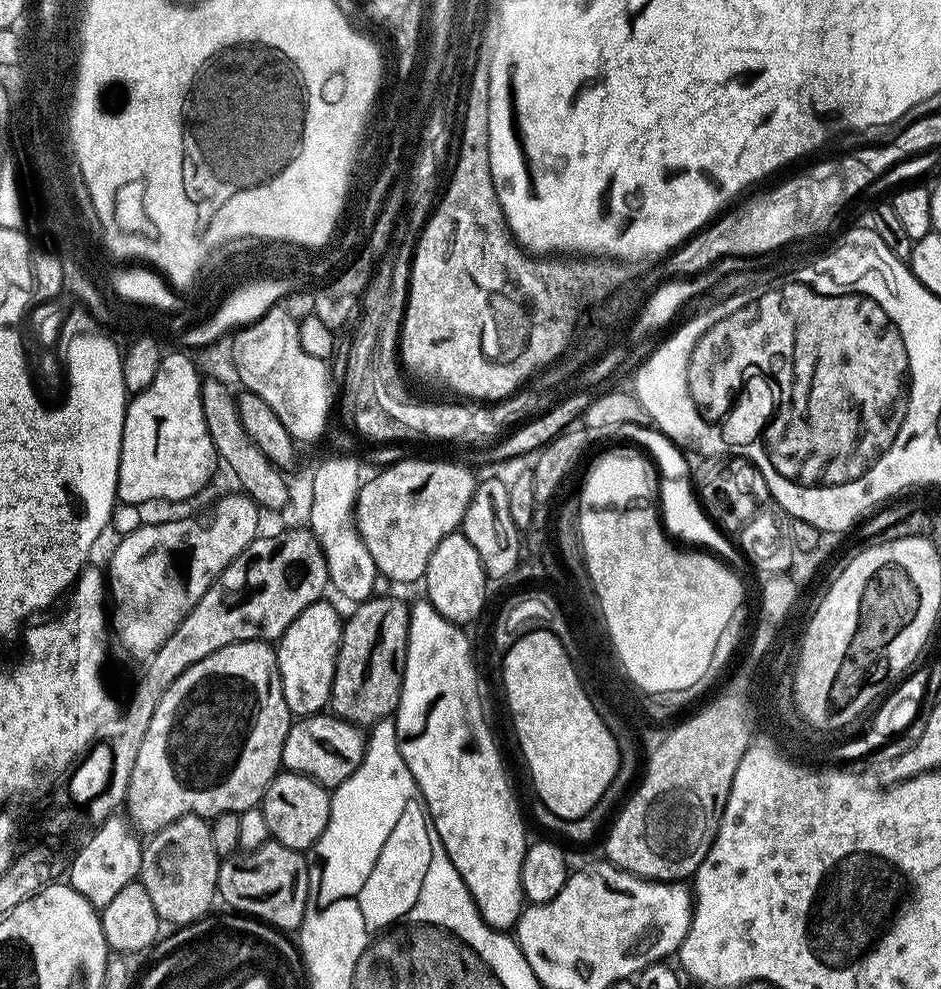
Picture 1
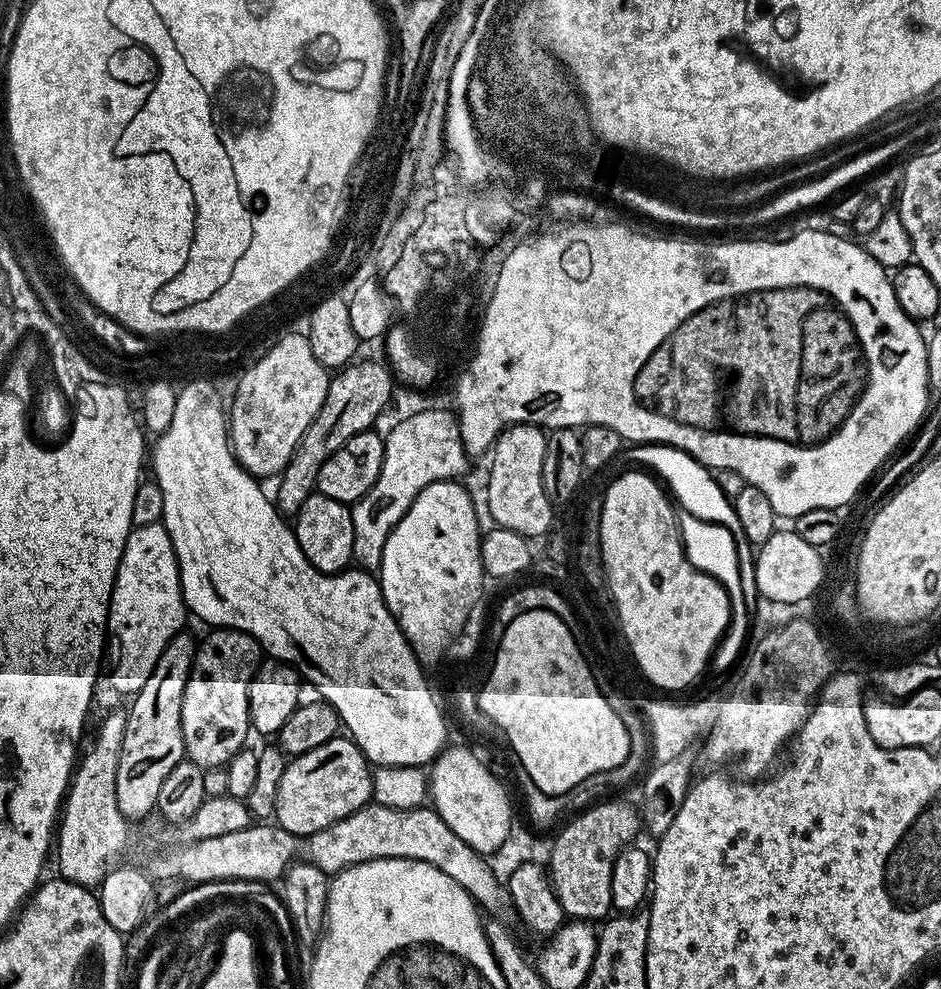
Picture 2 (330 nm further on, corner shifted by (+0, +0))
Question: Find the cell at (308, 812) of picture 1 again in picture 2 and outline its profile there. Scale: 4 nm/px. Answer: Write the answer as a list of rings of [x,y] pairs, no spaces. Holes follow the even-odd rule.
[[[335,738],[289,759],[276,791],[275,823],[295,836],[309,836],[354,814],[372,800],[373,765],[350,738]]]

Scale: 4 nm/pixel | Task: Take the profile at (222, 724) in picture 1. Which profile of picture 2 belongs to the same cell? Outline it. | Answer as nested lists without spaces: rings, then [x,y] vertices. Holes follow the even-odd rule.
[[[232,628],[213,629],[205,640],[199,641],[196,658],[192,662],[192,673],[186,682],[186,694],[182,698],[182,738],[187,759],[193,760],[199,768],[222,768],[227,765],[240,748],[249,743],[248,691],[252,675],[256,673],[262,652],[256,640],[242,631]]]

